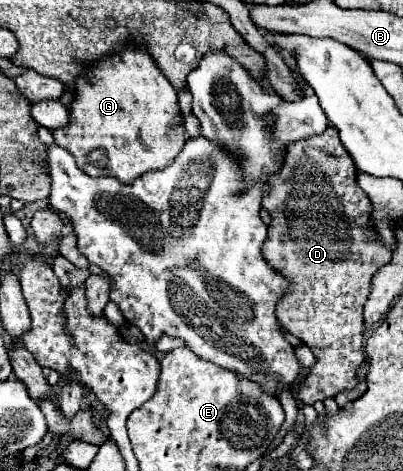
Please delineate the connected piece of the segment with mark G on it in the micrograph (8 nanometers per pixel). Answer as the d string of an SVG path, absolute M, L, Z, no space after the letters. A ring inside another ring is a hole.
M130 41L122 51L112 53L112 57L104 57L92 61L84 67L76 81L74 101L68 105L72 111L72 119L68 127L52 129L54 143L62 149L70 151L76 157L78 167L90 177L116 177L122 183L132 183L136 177L150 169L166 167L184 145L184 127L180 125L180 107L176 89L160 71L152 55L146 51L142 41Z

